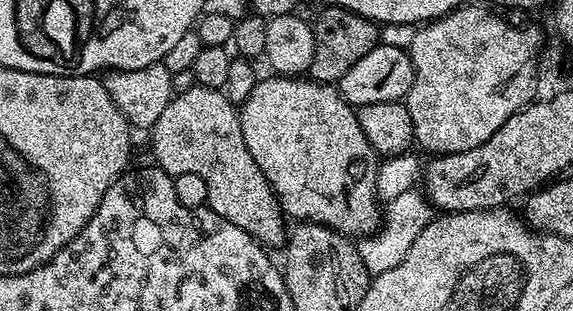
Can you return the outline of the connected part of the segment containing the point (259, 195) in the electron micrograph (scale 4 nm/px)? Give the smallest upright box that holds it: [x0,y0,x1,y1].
[150,87,286,249]

